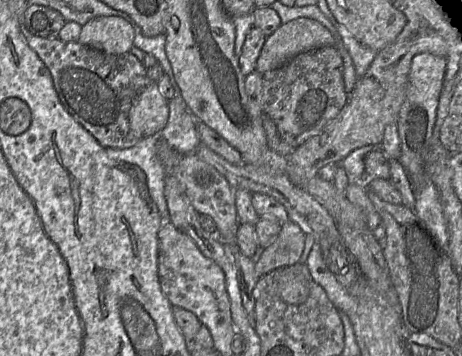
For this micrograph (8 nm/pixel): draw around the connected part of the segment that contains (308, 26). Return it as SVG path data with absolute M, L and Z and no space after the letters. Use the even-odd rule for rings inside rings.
M298 18L282 24L268 36L256 62L256 71L275 70L301 53L334 46L330 31L314 19Z

